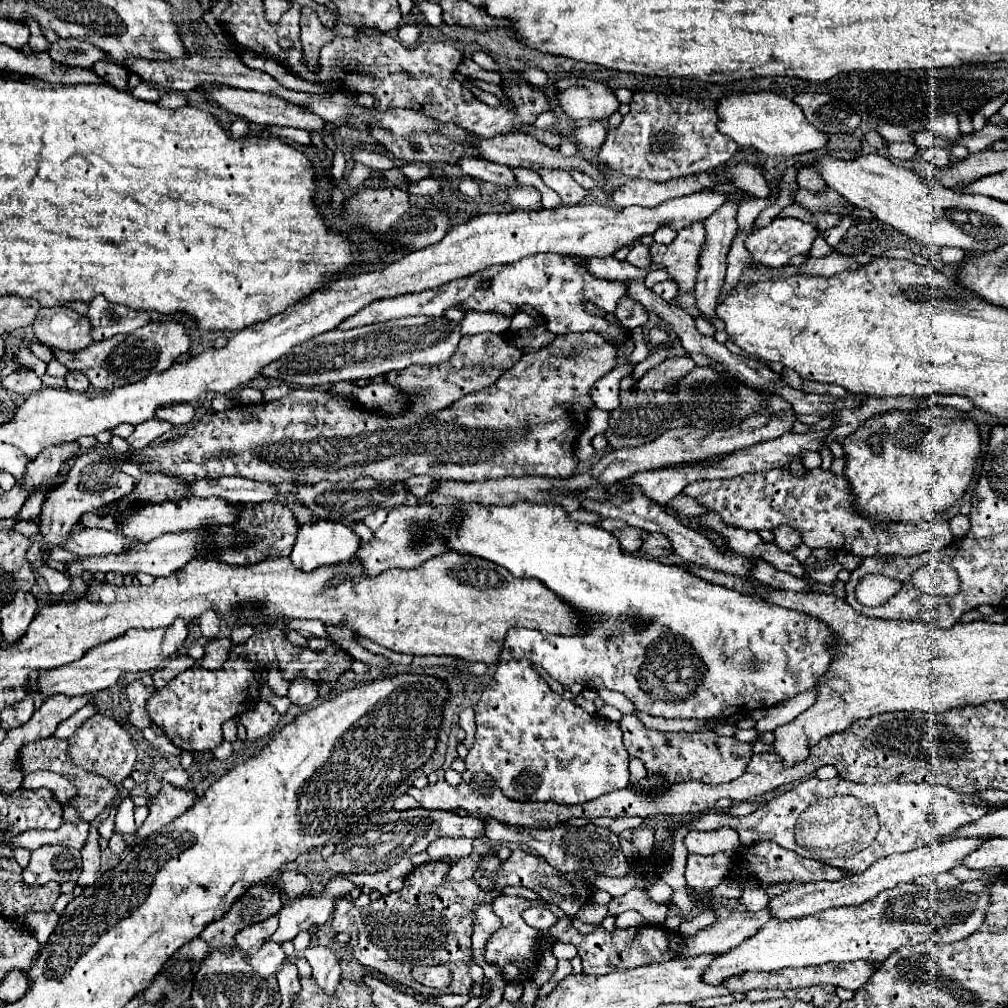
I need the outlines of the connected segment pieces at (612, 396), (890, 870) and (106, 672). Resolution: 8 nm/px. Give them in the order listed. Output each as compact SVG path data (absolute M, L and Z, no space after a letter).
M619 365L617 369L613 369L611 373L607 373L603 379L599 379L589 395L593 401L593 409L605 409L605 411L613 411L619 405L619 381L629 375L633 371L631 365Z
M955 837L951 841L943 841L939 845L927 845L927 847L919 847L907 853L899 853L899 855L887 855L879 861L875 861L875 865L871 865L865 873L861 873L859 877L845 877L839 881L821 881L821 883L803 883L803 885L793 885L789 887L785 893L769 899L767 909L773 915L773 919L779 921L789 921L789 919L799 919L799 917L807 917L813 913L819 913L821 909L831 909L831 907L843 907L843 905L859 905L865 903L869 899L873 899L877 893L891 889L899 883L913 883L921 877L937 877L939 873L951 871L953 867L961 865L961 861L973 853L983 841L987 841L989 837Z
M177 617L175 623L169 625L167 629L153 629L153 631L129 629L125 635L117 637L115 641L107 641L87 651L87 655L83 655L81 661L39 673L37 691L45 697L51 697L51 695L77 697L77 695L103 691L107 687L113 687L121 673L145 673L145 671L159 669L161 661L171 657L185 643L187 637L189 637L189 627L187 627L187 621L181 617Z

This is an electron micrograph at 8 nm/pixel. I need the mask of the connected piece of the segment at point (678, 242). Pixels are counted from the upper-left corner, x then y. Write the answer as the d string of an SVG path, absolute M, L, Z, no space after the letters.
M691 225L677 233L671 245L651 245L653 265L665 269L677 283L679 293L691 291L695 287L695 257L699 257L699 245L703 245L705 227Z

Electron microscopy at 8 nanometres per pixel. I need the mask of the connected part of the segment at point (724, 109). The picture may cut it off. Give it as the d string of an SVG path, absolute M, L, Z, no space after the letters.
M771 91L729 95L717 103L717 115L717 125L723 135L729 135L739 147L755 147L767 157L791 157L809 151L821 151L829 143L829 137L805 119L801 109L791 99Z

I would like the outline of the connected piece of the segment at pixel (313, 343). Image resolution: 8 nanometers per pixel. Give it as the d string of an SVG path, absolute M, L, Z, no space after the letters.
M401 317L385 323L355 327L349 331L331 329L305 343L299 343L277 361L261 369L263 377L281 379L287 385L315 387L337 381L373 379L389 371L401 371L409 365L435 365L445 363L457 351L461 339L461 325L447 317Z

